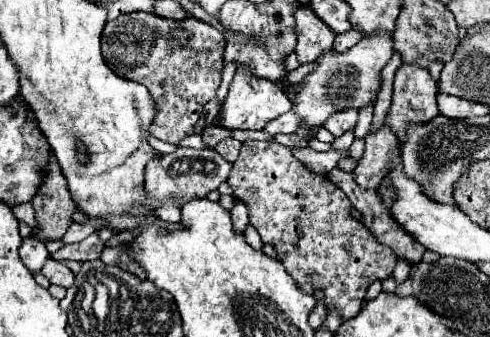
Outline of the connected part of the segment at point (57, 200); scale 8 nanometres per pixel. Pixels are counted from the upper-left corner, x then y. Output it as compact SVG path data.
M54 154L50 158L44 186L34 196L32 206L34 206L36 222L38 222L38 230L32 236L40 238L42 242L62 240L62 236L74 222L72 214L76 212L76 204L70 196L68 182L60 172L60 166Z

